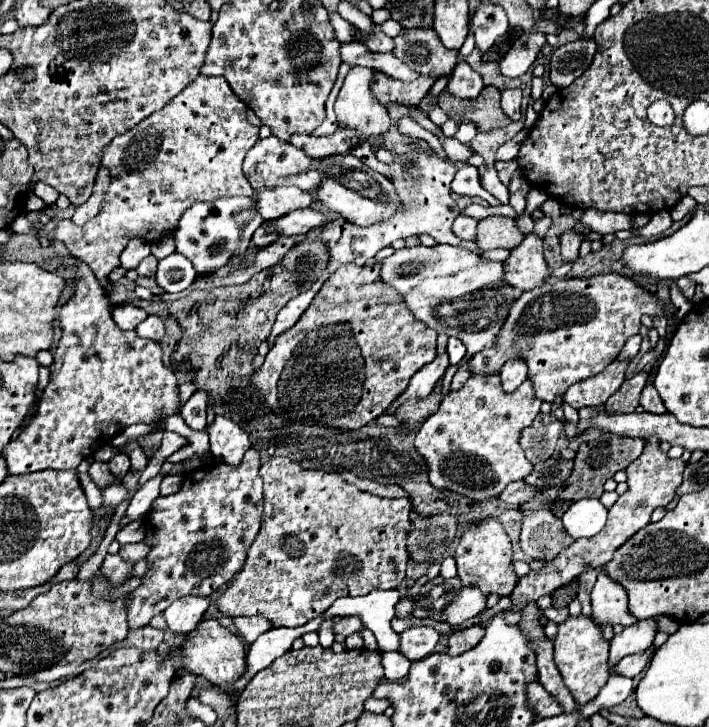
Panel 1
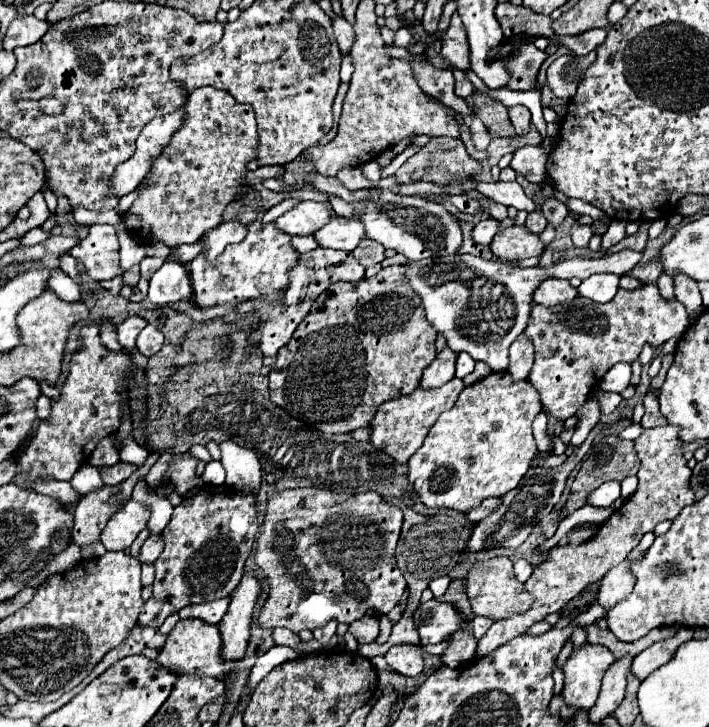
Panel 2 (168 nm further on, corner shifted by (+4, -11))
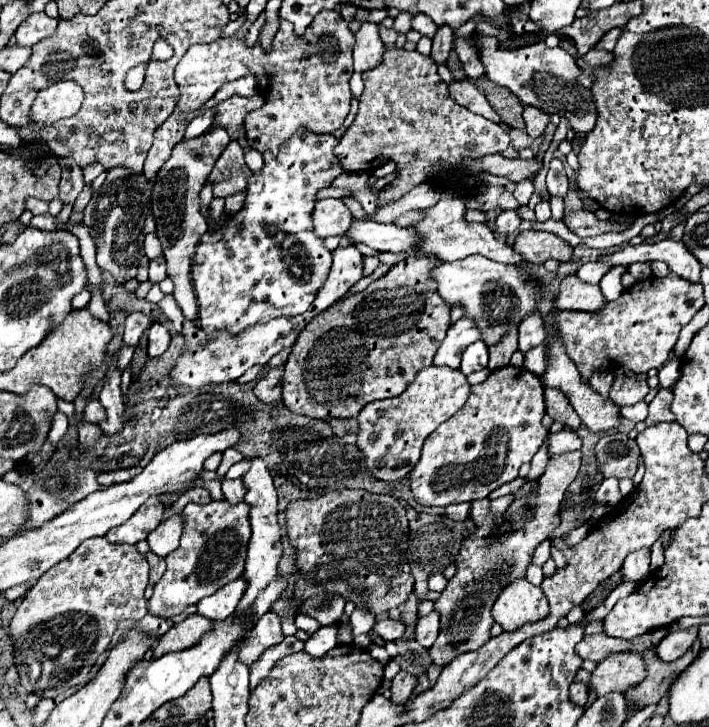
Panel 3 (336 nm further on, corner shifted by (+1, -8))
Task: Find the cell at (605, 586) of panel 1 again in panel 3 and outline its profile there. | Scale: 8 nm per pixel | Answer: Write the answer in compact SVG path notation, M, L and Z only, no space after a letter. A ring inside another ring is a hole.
M639 549L635 553L629 553L621 573L625 581L639 581L641 577L645 577L649 573L649 559L651 559L651 551L649 549Z

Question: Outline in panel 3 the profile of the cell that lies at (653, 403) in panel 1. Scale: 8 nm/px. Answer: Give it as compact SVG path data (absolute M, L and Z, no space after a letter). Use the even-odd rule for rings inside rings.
M659 389L655 399L649 403L649 417L645 419L645 423L655 425L663 421L675 421L675 415L671 413L671 401L673 401L673 391Z

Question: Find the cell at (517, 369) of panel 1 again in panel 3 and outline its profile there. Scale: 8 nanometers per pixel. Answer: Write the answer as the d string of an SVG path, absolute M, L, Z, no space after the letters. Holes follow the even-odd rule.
M533 313L531 317L523 319L519 325L519 351L527 353L527 349L545 343L545 337L547 333L543 327L543 319L539 313Z

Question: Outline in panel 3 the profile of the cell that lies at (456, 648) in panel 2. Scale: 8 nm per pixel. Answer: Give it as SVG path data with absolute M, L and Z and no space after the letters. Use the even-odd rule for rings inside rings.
M581 451L561 453L553 455L547 463L545 473L539 477L537 485L537 497L529 501L529 507L533 509L531 523L527 523L521 529L509 529L505 533L499 533L499 527L507 523L505 515L493 515L491 513L491 499L473 501L469 521L475 523L475 531L463 539L463 545L459 549L459 555L455 557L457 573L447 583L441 597L435 601L435 609L441 615L441 633L435 641L435 645L429 649L429 655L435 665L449 665L459 653L463 651L475 651L481 645L491 639L491 627L495 625L495 619L491 617L491 605L495 597L503 591L503 587L511 585L511 581L525 579L527 567L531 565L533 551L547 539L553 537L553 531L561 523L561 501L565 497L567 487L573 483L573 479L579 473L581 465Z

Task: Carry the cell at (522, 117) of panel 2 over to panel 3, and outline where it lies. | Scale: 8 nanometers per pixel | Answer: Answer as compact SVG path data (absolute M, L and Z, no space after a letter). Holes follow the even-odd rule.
M525 107L523 119L527 123L527 135L529 137L541 137L545 127L547 127L547 123L549 123L549 115L539 111L537 107Z

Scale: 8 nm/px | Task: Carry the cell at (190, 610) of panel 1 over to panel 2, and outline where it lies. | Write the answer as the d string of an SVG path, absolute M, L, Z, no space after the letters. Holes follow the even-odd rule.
M222 598L222 600L212 600L212 602L204 602L204 604L192 604L188 608L182 608L178 612L178 616L182 620L186 618L200 618L208 624L218 624L222 620L222 616L226 614L230 604L230 598Z

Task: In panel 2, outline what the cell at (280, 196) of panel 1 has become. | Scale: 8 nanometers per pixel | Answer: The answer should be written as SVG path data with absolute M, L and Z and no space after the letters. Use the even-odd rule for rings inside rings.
M300 202L292 210L284 212L274 224L286 234L300 234L310 236L318 228L330 222L330 212L320 202Z

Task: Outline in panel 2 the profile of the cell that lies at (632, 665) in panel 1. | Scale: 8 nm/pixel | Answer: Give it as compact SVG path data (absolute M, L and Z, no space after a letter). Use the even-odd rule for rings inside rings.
M680 628L676 632L676 636L648 646L644 652L640 652L634 658L634 662L632 662L632 674L638 680L648 678L654 670L658 670L662 664L666 664L672 658L672 654L676 652L676 648L682 642L686 642L686 640L692 640L692 628Z

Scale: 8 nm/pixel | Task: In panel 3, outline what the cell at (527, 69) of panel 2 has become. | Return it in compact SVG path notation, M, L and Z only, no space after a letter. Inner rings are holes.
M475 33L475 39L477 39L477 47L481 49L485 75L497 85L511 89L523 101L523 105L533 105L549 115L557 113L565 117L569 121L569 127L579 135L587 135L595 127L597 113L595 113L593 93L591 89L585 89L577 83L581 69L565 49L561 47L551 49L543 41L521 49L501 49L495 37L485 37Z

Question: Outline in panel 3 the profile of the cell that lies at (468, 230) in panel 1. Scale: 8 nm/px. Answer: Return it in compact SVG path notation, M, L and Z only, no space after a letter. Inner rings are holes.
M503 211L495 221L495 231L499 235L509 235L517 231L519 225L521 225L521 217L517 215L517 211Z

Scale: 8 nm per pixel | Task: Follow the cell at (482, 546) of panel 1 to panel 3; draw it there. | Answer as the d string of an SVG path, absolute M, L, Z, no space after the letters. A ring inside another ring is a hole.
M527 579L511 583L493 605L493 617L503 631L515 631L527 623L547 617L549 605L541 587L531 585Z

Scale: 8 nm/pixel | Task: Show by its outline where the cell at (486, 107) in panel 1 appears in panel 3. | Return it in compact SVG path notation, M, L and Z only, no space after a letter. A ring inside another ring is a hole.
M487 75L475 79L475 85L481 93L485 93L485 97L493 105L493 109L503 117L505 125L509 125L511 129L525 131L523 103L519 101L519 97L515 97L509 89L503 89L501 85L495 85Z

